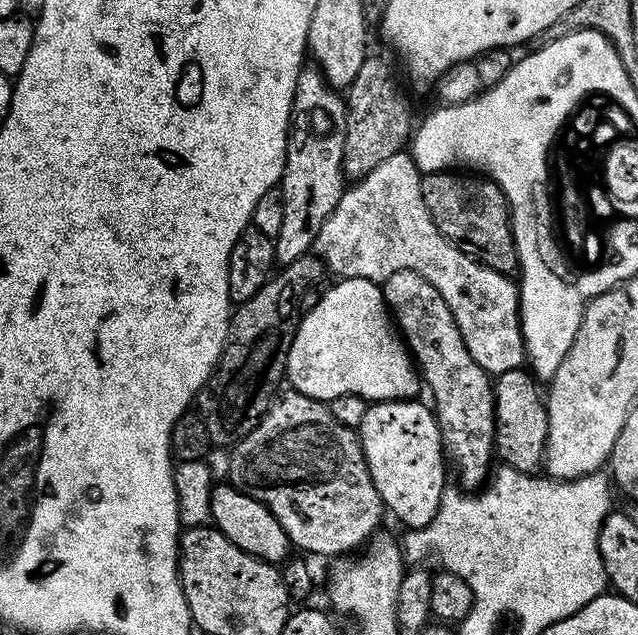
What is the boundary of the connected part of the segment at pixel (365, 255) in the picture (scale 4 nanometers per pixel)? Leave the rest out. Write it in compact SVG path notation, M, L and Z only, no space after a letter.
M401 152L382 160L378 168L371 170L365 178L353 181L345 189L334 212L318 232L315 253L325 267L340 278L368 278L380 284L394 272L418 272L418 276L438 288L442 300L446 300L446 308L450 308L458 324L458 332L462 332L462 340L470 356L488 375L521 369L526 362L526 351L524 337L520 334L520 292L517 283L509 275L483 266L445 234L438 232L426 202L422 200L421 177L422 171L416 166L411 153Z

